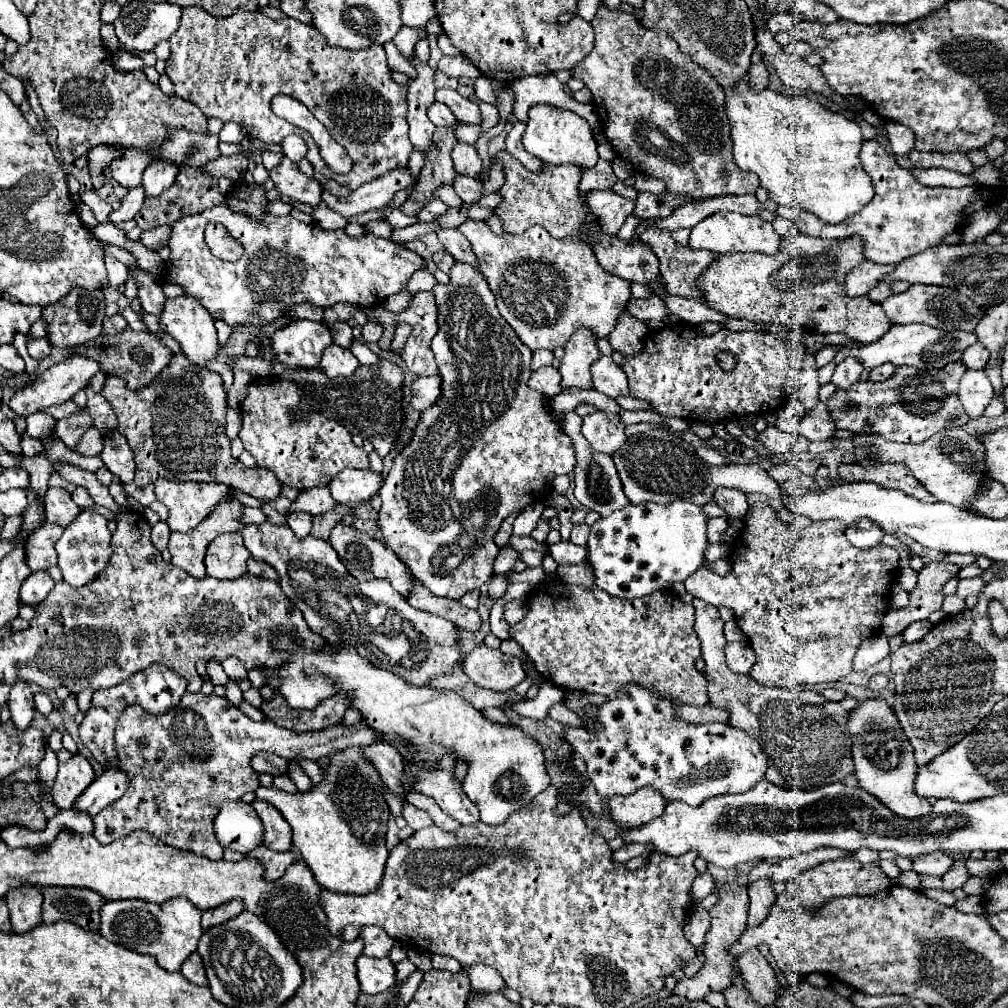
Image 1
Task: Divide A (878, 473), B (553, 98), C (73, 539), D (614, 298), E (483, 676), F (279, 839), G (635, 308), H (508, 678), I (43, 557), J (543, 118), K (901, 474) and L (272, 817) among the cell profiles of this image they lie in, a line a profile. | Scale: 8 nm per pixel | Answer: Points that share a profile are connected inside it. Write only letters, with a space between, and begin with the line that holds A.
A K
B
C
D
E H
F L
G
I
J

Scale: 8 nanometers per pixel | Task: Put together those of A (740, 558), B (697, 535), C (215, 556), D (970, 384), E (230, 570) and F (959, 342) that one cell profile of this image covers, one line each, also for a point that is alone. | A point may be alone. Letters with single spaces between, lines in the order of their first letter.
A
B
C E
D
F

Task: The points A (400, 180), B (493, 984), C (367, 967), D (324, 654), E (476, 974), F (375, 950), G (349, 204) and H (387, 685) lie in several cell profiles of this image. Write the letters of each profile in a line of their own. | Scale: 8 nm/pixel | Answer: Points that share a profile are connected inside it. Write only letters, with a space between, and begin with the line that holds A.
A G
B E
C
D H
F

